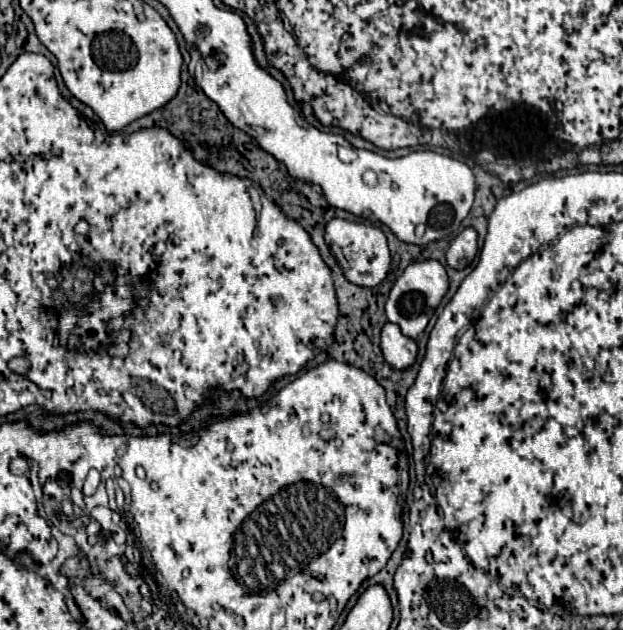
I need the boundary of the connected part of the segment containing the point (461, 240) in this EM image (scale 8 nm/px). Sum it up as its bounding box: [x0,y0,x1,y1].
[446,227,478,269]

